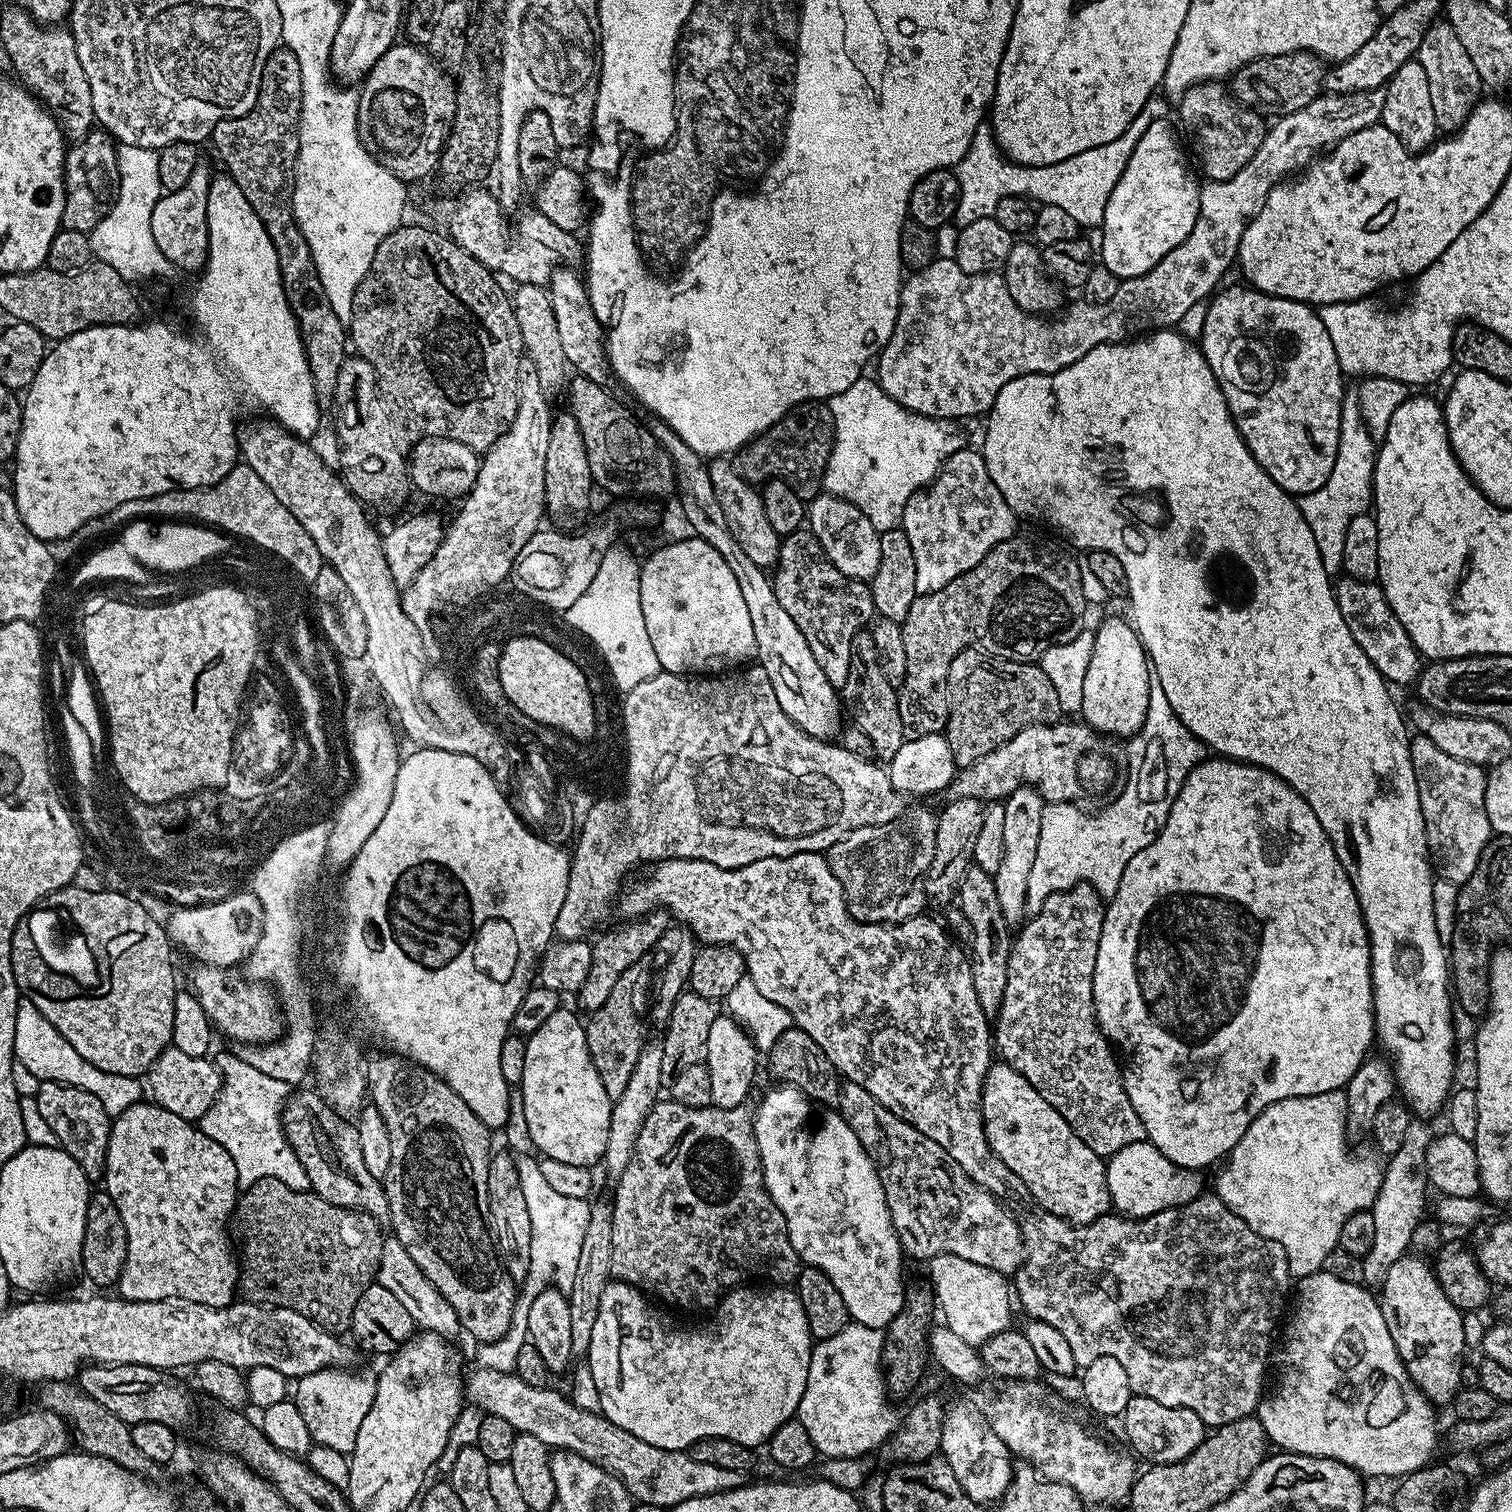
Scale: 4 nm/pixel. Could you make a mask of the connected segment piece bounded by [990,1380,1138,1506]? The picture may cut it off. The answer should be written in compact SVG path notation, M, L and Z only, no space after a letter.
M1021 1380L1005 1387L1008 1389L993 1402L990 1411L994 1434L1002 1438L1009 1453L1031 1464L1044 1479L1070 1486L1085 1505L1119 1505L1120 1500L1127 1501L1138 1475L1138 1468L1132 1465L1133 1457L1123 1456L1091 1436L1078 1421L1064 1413L1063 1402L1056 1396L1048 1396L1042 1385L1035 1380Z

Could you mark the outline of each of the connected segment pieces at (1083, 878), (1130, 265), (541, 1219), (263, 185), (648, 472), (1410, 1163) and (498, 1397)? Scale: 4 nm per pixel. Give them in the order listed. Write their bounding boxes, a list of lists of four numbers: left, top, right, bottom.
[[1026,671,1206,914],[1098,119,1201,280],[512,1157,592,1334],[210,46,348,402],[566,375,676,498],[1362,1118,1435,1291],[466,1368,745,1510]]

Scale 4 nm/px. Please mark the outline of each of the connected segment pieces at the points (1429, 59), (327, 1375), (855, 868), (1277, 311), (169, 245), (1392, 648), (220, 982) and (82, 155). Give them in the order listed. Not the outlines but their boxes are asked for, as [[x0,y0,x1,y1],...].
[[1415,22,1482,134],[294,1367,378,1455],[826,808,937,924],[1198,286,1345,498],[150,166,213,273],[1334,574,1422,685],[188,964,286,1045],[60,130,119,233]]

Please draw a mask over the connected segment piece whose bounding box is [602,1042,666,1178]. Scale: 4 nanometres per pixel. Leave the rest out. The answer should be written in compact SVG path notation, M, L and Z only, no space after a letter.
M645 1043L644 1049L638 1054L638 1060L634 1062L634 1070L630 1073L630 1080L626 1082L626 1090L622 1090L622 1098L612 1101L610 1134L606 1138L606 1150L602 1161L602 1168L605 1168L612 1178L618 1178L626 1170L634 1146L638 1142L642 1122L646 1122L646 1114L654 1107L657 1100L661 1099L660 1087L665 1087L666 1084L662 1074L663 1053L663 1047L659 1043Z

